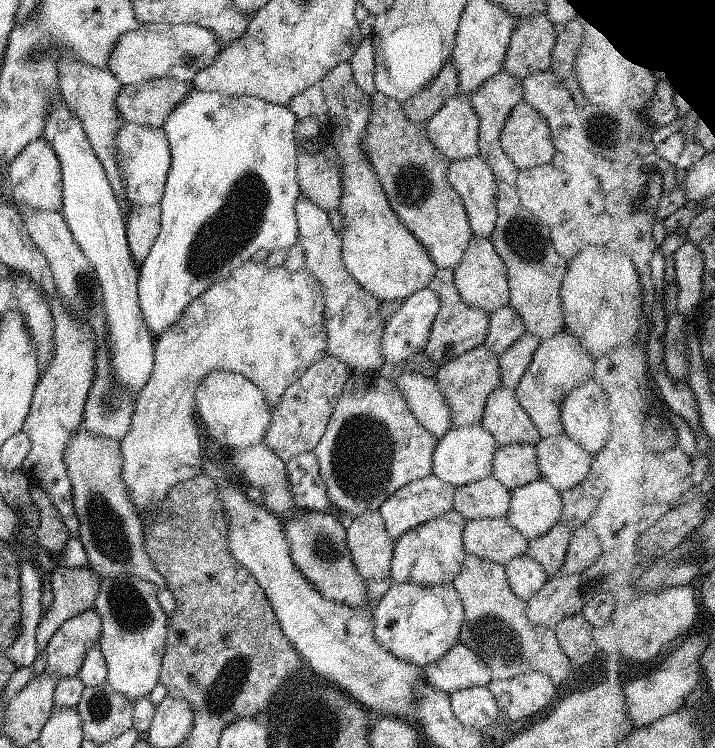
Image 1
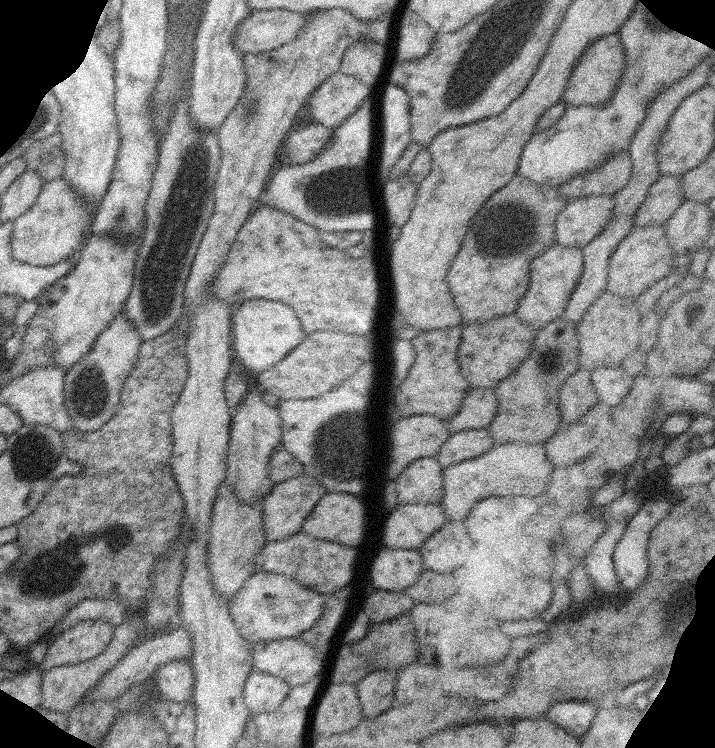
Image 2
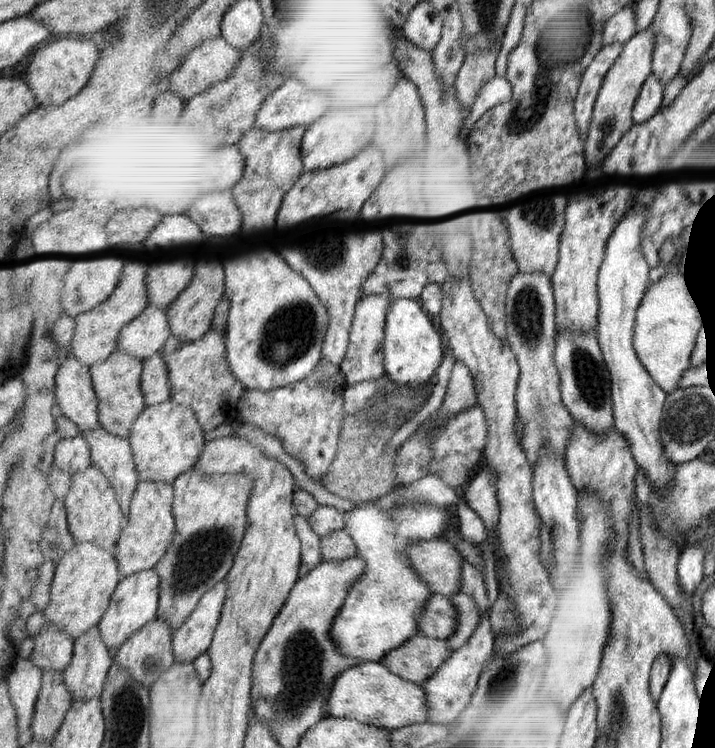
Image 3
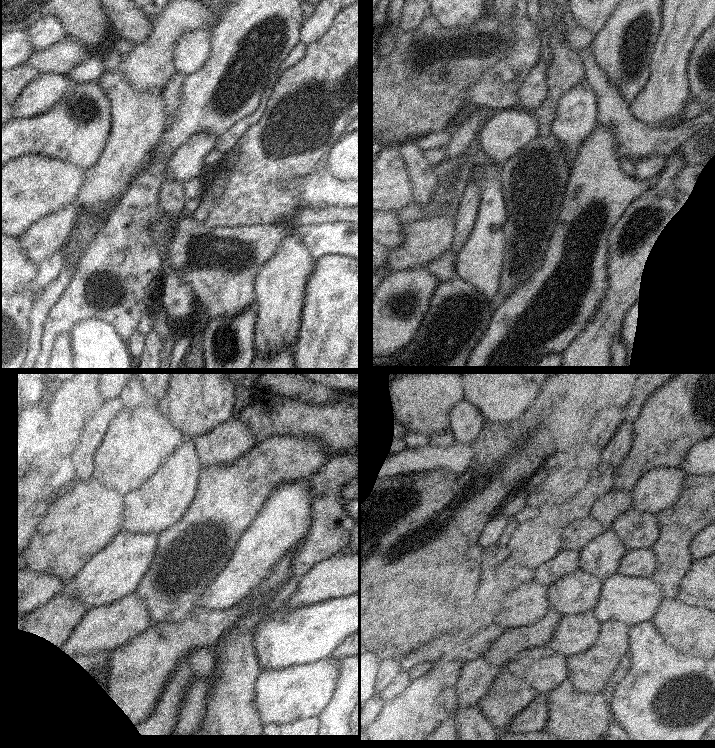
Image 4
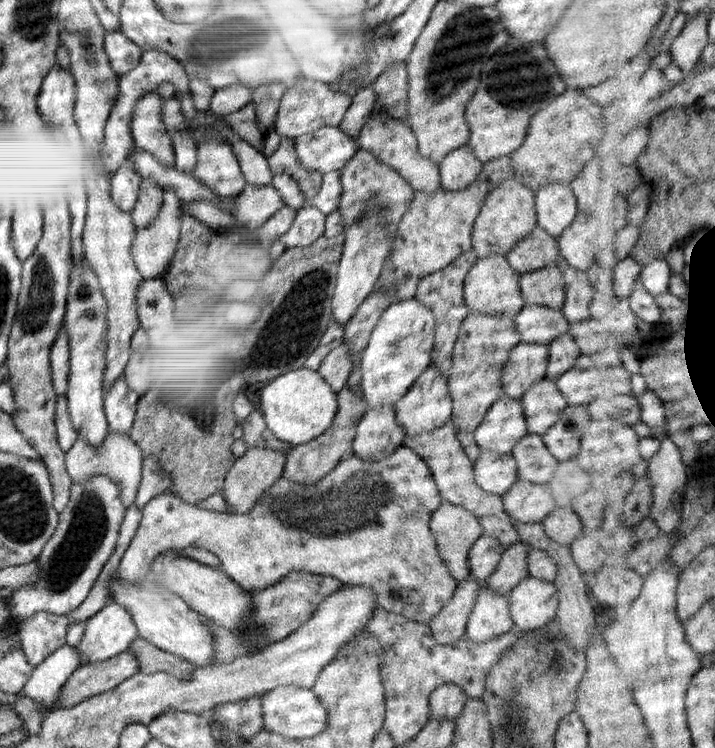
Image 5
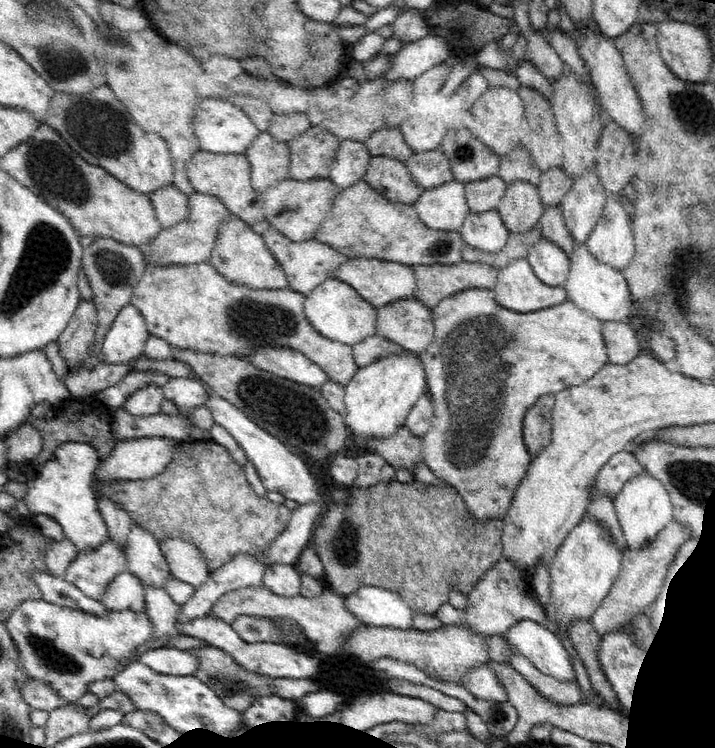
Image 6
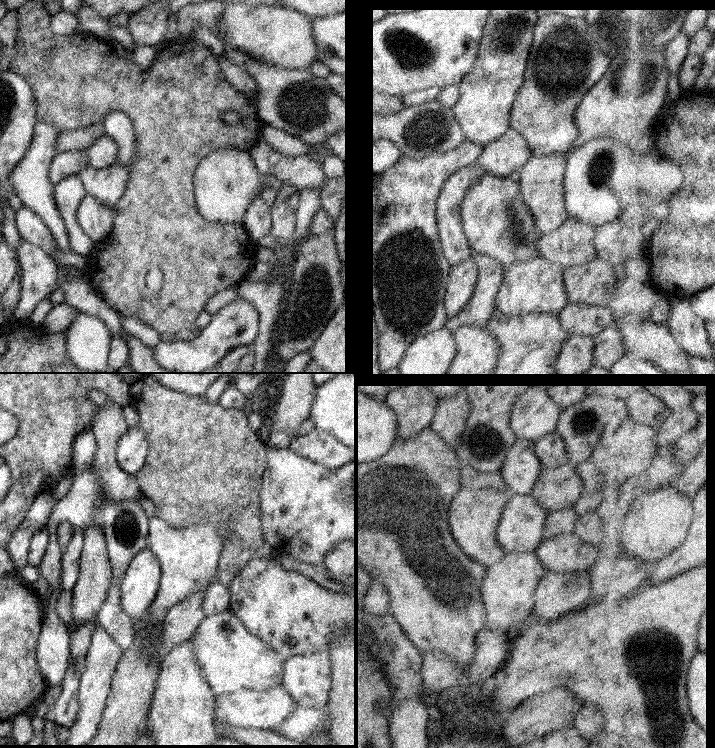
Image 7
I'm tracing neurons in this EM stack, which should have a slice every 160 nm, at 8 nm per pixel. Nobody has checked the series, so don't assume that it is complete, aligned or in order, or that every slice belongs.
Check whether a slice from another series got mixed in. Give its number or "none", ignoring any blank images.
none

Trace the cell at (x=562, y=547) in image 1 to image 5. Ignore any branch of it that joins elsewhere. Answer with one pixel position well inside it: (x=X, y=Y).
(x=563, y=525)

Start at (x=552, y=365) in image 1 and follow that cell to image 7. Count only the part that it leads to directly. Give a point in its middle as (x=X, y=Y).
(x=610, y=348)

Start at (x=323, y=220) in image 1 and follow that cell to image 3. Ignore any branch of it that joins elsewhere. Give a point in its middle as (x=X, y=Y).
(x=309, y=419)

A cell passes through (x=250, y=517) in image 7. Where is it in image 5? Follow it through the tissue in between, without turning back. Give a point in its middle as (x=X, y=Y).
(x=186, y=415)

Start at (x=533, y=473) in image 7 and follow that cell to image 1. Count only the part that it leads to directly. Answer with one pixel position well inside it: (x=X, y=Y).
(x=490, y=499)

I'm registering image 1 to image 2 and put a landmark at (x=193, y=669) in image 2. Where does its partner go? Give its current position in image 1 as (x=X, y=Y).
(x=387, y=718)

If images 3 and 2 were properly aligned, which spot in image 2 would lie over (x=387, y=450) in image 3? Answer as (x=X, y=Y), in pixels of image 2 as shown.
(x=340, y=260)

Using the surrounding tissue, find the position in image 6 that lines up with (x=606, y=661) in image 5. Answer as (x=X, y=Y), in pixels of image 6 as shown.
(x=690, y=205)

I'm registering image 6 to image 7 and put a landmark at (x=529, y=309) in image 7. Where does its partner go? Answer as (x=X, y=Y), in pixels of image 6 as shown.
(x=315, y=204)

